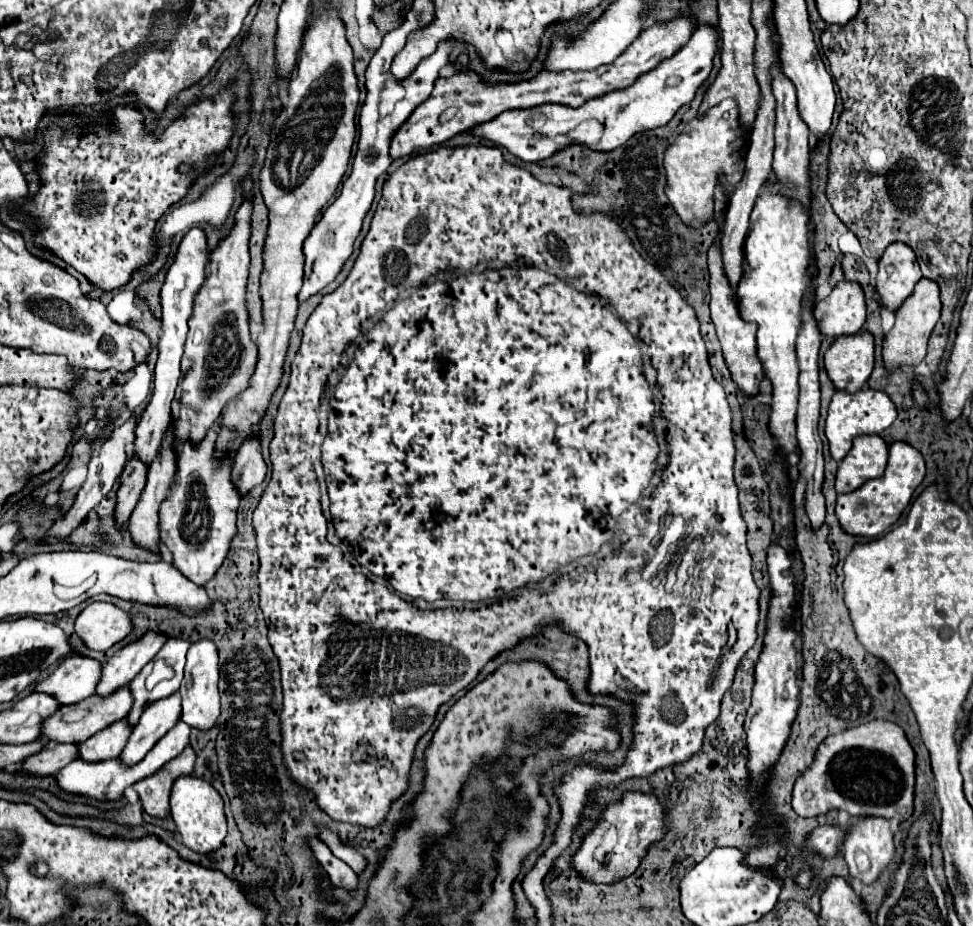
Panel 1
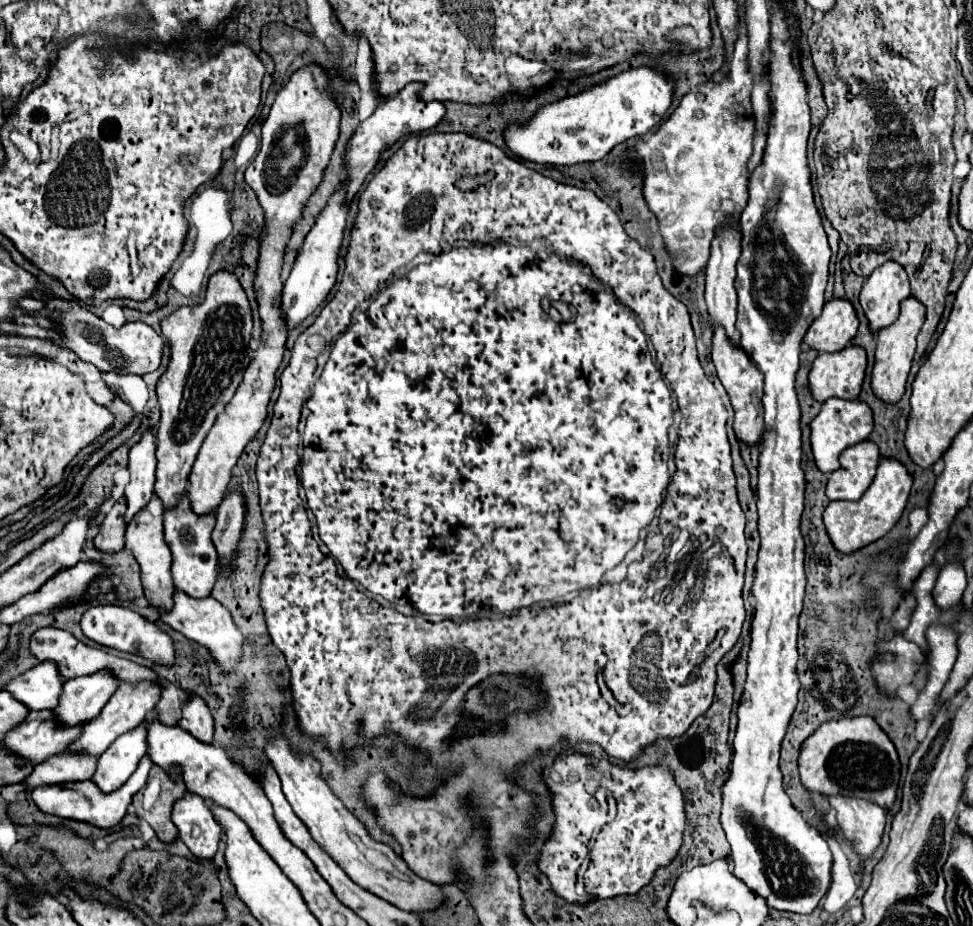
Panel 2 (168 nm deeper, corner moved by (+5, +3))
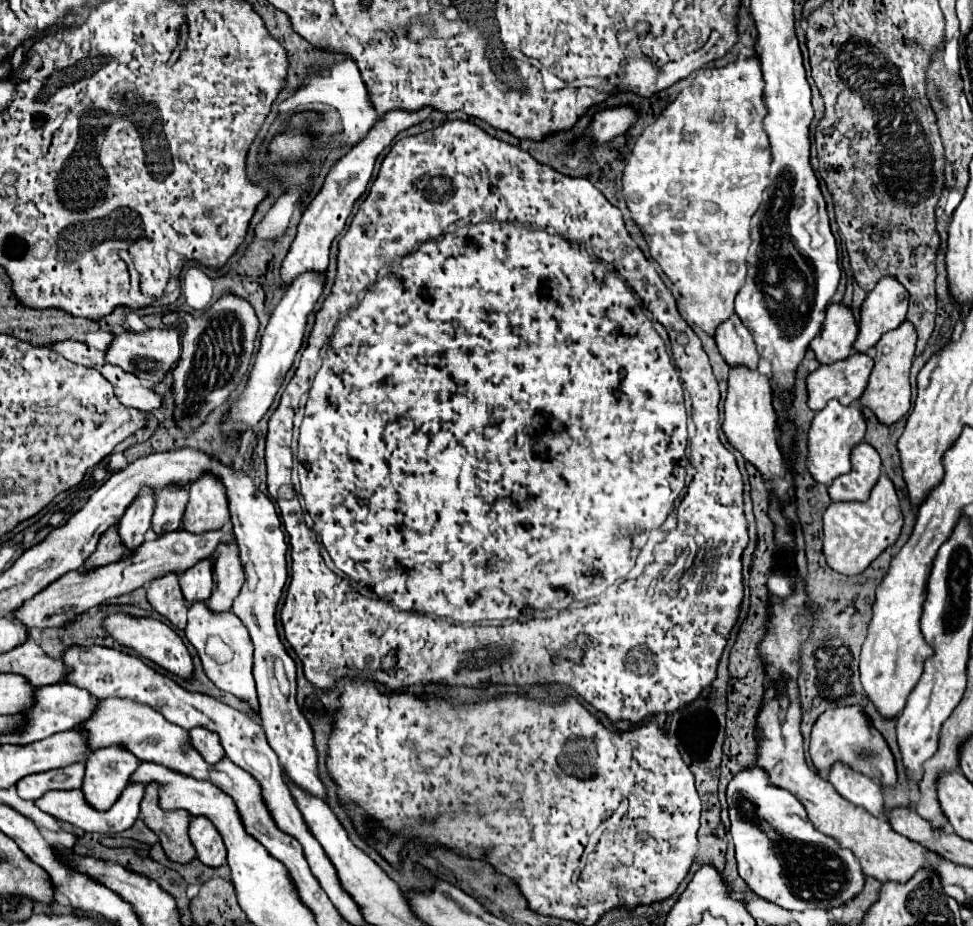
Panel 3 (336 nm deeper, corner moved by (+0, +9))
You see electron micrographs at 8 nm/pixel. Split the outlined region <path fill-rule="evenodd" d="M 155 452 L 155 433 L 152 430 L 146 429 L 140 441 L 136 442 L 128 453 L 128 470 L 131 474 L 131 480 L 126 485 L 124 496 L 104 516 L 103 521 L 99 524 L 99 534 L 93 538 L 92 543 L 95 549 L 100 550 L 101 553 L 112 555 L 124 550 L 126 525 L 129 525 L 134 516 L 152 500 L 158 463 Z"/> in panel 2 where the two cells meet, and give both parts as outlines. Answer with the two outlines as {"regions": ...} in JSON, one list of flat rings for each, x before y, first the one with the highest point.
{"regions":[[[146,429,140,441,136,442,128,453,128,470,131,480,124,490,126,499,124,522,126,525,129,525,134,516,145,508,154,496,158,463,155,452,155,433]],[[123,496,99,524,99,534,93,538,92,542,96,550,100,550,101,553,107,555,124,550,126,534,125,511,126,499]]]}

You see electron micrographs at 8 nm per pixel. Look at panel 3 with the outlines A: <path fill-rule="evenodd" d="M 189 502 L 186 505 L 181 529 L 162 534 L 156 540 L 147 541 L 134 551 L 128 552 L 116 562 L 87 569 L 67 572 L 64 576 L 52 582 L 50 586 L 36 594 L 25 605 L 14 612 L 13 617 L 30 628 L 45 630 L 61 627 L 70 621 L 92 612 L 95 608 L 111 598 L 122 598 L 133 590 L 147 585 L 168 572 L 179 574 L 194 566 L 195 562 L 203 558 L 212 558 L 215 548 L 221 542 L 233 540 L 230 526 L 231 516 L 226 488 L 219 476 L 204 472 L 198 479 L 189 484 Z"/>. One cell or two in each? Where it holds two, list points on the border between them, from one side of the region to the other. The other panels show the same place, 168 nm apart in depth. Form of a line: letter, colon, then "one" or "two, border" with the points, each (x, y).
A: two, border (181, 529), (194, 533), (220, 528), (225, 529)

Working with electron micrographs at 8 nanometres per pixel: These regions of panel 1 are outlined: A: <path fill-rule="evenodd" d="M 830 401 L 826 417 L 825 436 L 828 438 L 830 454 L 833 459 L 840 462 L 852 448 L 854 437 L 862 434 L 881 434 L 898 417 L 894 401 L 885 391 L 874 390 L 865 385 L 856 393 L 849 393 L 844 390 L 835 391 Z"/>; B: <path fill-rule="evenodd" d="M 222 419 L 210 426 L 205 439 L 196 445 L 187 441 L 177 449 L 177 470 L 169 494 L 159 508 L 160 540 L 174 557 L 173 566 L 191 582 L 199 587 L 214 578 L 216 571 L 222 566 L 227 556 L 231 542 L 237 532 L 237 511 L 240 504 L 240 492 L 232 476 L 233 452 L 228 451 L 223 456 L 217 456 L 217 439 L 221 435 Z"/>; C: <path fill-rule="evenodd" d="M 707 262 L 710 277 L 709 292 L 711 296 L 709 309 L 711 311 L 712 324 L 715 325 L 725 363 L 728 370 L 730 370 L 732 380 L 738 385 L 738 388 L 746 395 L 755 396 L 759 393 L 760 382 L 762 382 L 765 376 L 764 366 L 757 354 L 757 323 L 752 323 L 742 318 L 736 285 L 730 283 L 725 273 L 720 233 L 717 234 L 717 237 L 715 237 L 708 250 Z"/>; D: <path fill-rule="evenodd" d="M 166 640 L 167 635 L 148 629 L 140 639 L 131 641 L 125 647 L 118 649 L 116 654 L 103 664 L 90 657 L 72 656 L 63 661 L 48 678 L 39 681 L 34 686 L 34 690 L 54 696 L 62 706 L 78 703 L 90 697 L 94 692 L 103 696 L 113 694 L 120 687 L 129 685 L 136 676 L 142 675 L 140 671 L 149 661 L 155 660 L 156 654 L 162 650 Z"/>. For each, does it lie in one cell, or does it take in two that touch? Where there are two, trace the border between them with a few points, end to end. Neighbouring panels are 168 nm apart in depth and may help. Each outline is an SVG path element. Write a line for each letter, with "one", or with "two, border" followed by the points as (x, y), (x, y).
A: one
B: one
C: one
D: two, border (103, 664), (101, 676), (95, 686), (95, 692)

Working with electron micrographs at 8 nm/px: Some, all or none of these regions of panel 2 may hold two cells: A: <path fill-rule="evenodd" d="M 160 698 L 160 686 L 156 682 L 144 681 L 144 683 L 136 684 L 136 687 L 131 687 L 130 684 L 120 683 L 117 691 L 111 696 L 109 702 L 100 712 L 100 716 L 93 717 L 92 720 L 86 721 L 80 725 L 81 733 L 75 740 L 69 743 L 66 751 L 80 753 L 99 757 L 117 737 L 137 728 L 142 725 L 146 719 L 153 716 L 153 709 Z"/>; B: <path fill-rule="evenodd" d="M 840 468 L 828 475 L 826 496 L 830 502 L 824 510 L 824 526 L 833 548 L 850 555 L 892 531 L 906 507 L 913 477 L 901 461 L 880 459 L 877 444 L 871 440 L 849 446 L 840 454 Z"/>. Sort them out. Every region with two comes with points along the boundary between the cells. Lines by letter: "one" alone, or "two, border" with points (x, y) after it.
A: one
B: two, border (880, 459), (872, 482), (857, 499), (836, 499), (830, 501)

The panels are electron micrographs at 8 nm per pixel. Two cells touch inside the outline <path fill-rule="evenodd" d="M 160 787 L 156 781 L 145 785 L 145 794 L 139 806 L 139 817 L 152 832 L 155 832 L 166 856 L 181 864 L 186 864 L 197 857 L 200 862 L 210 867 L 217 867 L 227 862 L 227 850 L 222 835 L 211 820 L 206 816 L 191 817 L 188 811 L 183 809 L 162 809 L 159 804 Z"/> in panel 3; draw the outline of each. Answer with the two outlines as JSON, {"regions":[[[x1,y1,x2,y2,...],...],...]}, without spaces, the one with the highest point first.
{"regions":[[[150,782,139,806,139,817,155,832,166,856,175,862,186,864,196,857,196,850,189,838,191,815,183,809,164,810,159,804,161,785]],[[191,817,188,832,200,862,210,867,217,867,227,862,227,850,222,835,209,818]]]}

